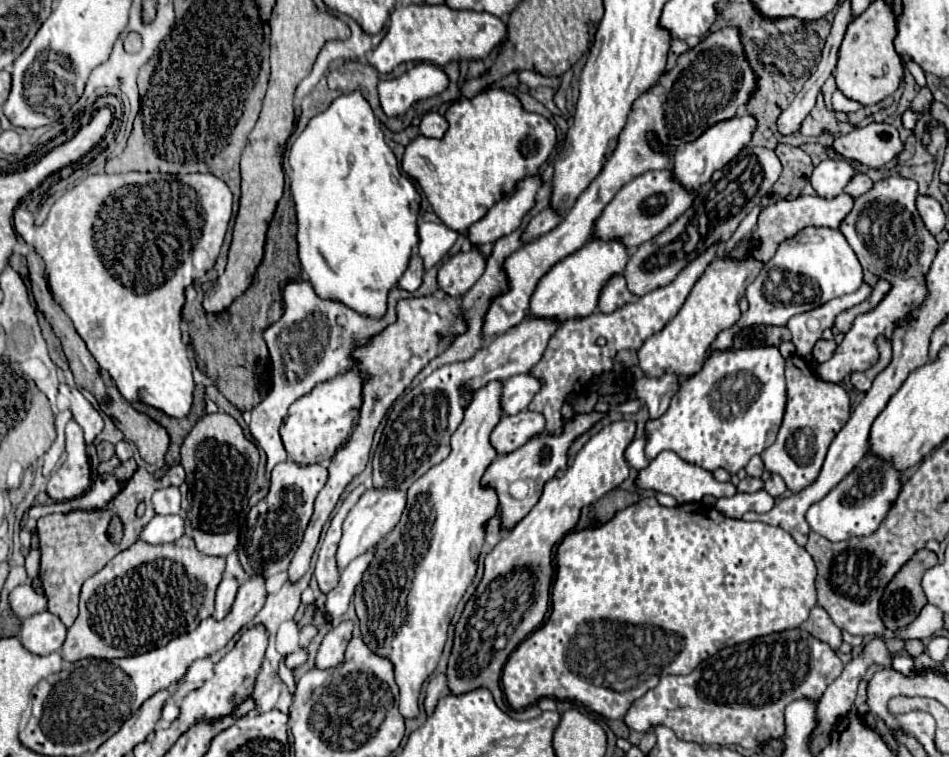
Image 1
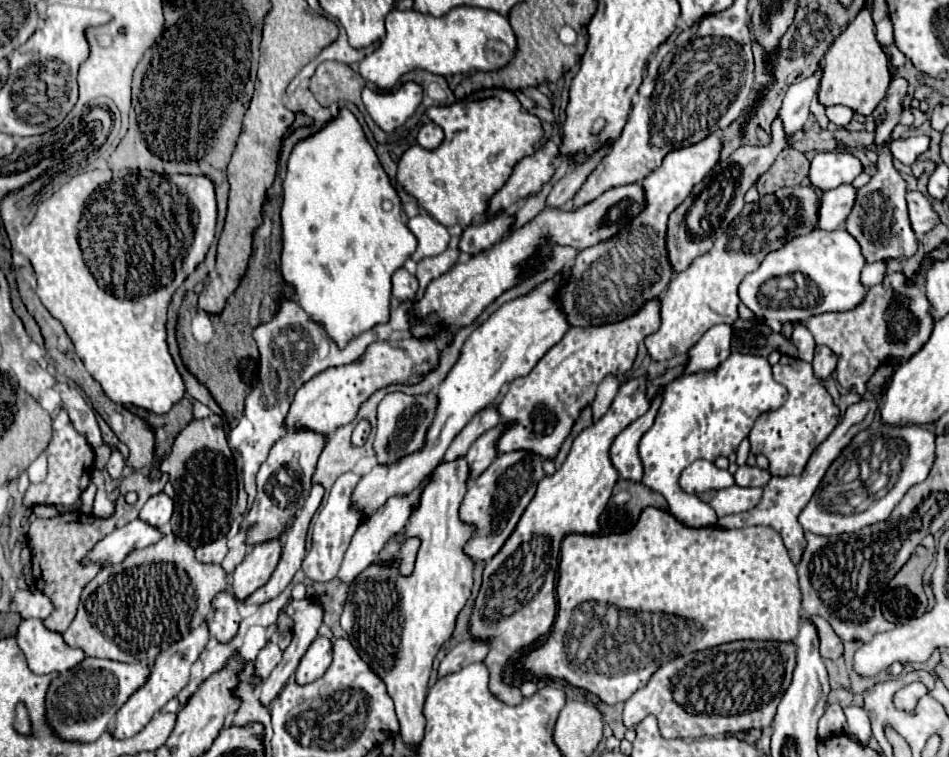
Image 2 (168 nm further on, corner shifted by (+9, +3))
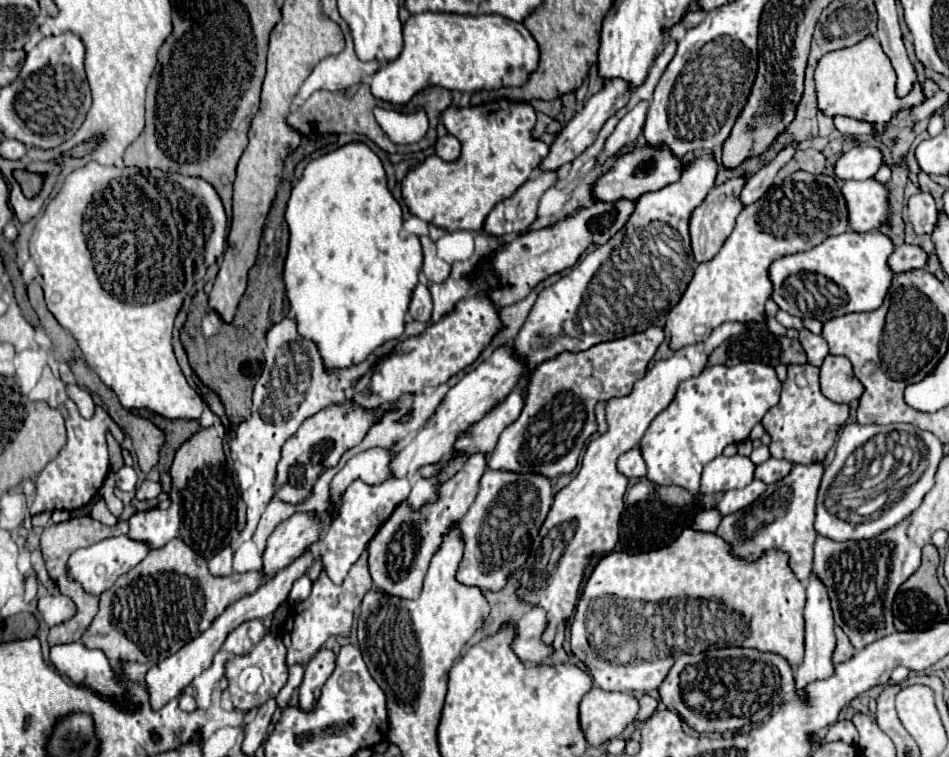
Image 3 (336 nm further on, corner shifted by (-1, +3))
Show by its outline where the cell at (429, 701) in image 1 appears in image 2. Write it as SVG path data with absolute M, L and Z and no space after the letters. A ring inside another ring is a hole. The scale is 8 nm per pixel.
M467 639L467 641L459 643L453 651L449 651L449 655L443 659L443 663L439 667L439 677L453 673L453 671L459 671L469 663L483 661L487 653L489 653L489 641Z

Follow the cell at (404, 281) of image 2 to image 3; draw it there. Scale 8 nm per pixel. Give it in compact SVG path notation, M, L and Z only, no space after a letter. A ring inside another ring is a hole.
M417 285L413 295L411 295L411 303L409 303L409 315L417 321L429 321L431 317L431 293L427 289L427 285Z

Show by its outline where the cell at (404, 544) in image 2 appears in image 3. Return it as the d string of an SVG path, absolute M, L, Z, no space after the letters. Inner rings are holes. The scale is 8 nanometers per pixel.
M475 453L467 459L465 467L459 471L459 475L455 475L455 479L439 487L437 503L431 503L419 511L411 511L407 503L401 503L393 511L391 519L387 519L383 527L379 527L379 531L369 543L369 571L375 587L403 599L419 597L431 555L437 551L441 537L447 533L447 529L455 521L459 521L467 513L467 507L471 507L471 503L475 501L485 471L487 471L487 455Z

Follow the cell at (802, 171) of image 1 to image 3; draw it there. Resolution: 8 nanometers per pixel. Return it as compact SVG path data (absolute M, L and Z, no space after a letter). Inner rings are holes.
M807 149L807 151L797 151L795 157L781 169L779 179L789 177L795 171L807 171L807 173L823 173L825 169L825 157L817 149Z

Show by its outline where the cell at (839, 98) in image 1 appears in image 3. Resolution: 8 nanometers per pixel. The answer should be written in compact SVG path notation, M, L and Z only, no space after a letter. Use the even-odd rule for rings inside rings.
M835 117L835 127L849 137L857 137L857 135L867 135L867 133L875 133L875 129L859 119L851 119L851 117Z

